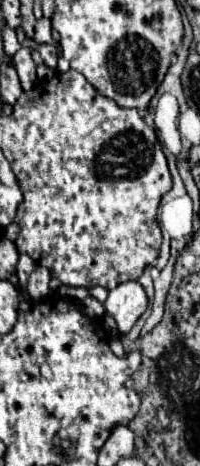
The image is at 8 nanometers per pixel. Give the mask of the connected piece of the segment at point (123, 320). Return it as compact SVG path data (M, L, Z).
M122 282L108 292L104 308L116 320L118 330L126 334L148 308L148 296L138 282Z

